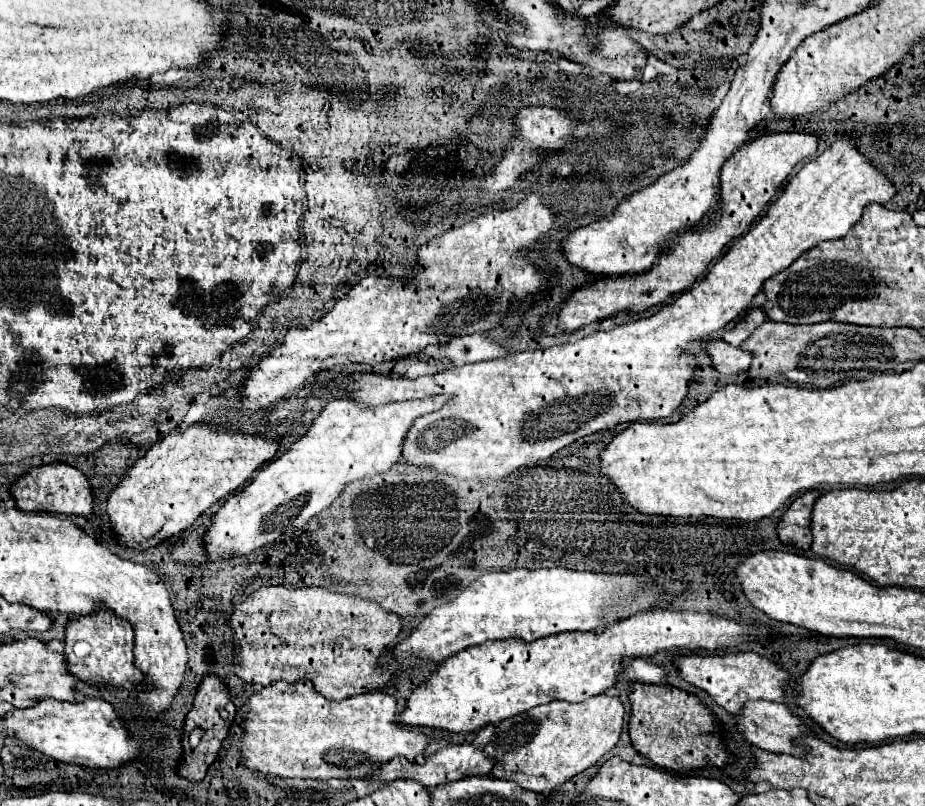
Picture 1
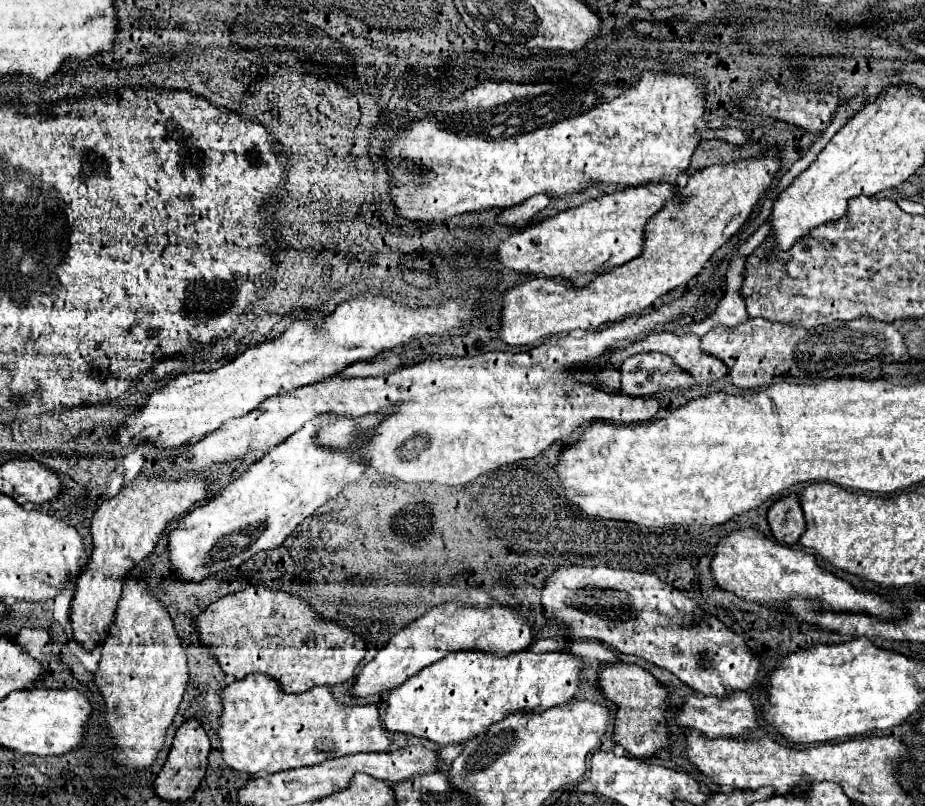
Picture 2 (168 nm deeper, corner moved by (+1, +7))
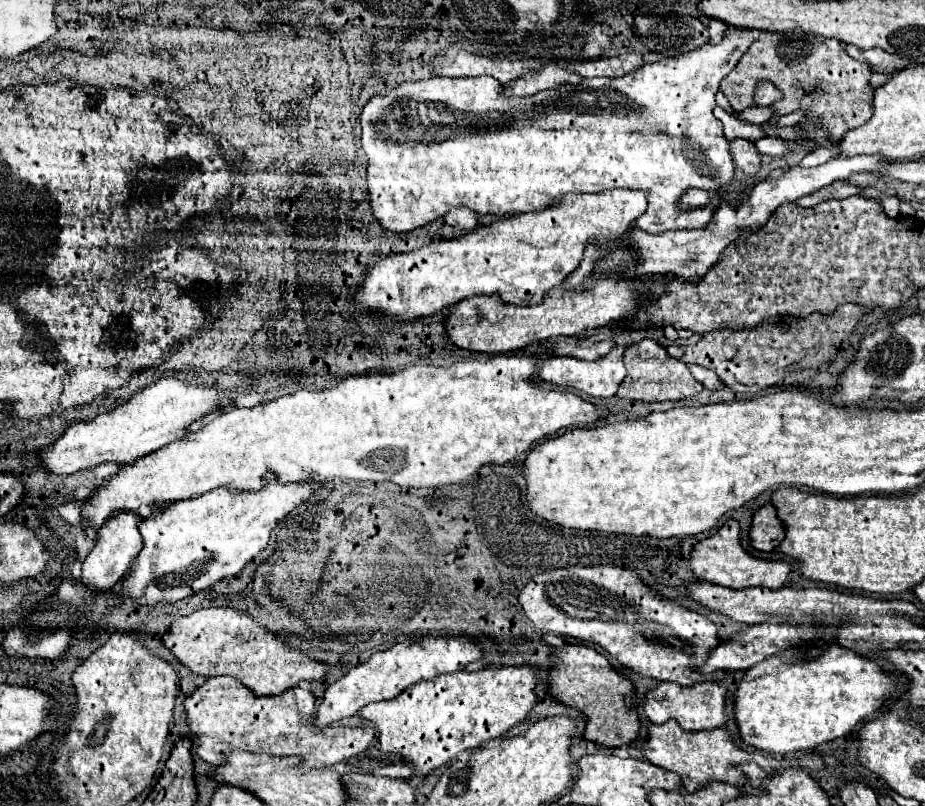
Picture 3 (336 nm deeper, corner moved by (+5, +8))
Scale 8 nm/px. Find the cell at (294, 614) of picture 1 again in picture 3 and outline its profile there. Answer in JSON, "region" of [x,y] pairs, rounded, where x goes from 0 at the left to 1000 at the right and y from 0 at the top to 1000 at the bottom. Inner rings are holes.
{"region":[[[221,754],[210,762],[195,764],[177,787],[177,799],[210,836],[225,841],[253,839],[277,864],[305,861],[329,844],[352,844],[352,836],[357,834],[355,824],[333,816],[311,794],[305,794],[288,779],[279,779],[279,772],[272,764],[253,754]]]}

